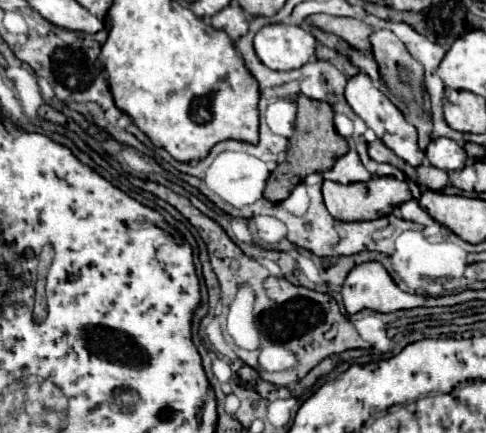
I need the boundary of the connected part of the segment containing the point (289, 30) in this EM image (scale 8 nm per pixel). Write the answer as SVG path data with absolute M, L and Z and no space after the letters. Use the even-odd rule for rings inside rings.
M268 24L254 38L258 58L272 70L302 68L314 56L316 40L310 32L292 24Z

